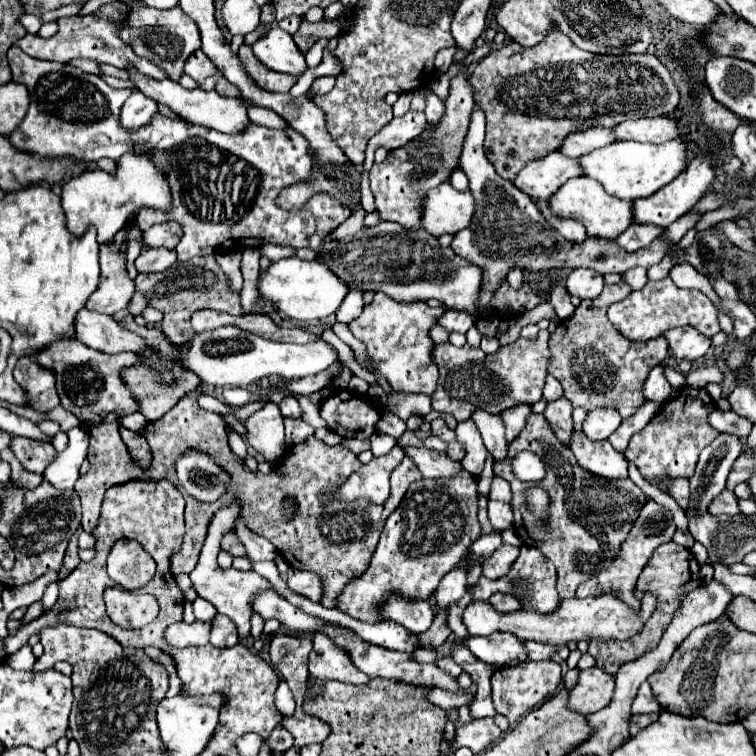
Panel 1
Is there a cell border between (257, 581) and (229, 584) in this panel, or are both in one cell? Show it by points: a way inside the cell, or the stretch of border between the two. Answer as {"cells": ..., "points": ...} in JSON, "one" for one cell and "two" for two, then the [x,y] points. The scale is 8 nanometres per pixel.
{"cells":"one","points":[[242,586]]}

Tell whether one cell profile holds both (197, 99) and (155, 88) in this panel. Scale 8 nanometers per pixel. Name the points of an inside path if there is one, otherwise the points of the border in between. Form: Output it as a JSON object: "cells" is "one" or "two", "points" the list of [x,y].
{"cells":"one","points":[[176,94]]}

